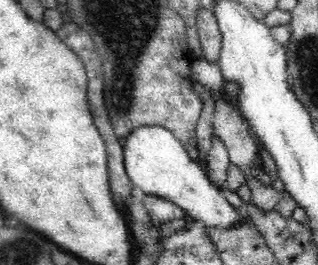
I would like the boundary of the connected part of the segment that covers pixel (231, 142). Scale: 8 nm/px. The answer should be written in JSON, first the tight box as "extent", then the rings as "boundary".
{"extent":[213,98,283,212],"boundary":[[[219,98],[217,104],[215,104],[213,128],[215,128],[215,136],[219,136],[219,138],[225,142],[225,146],[227,146],[227,150],[229,150],[229,158],[231,158],[231,162],[233,162],[235,166],[239,166],[239,168],[243,170],[243,174],[247,176],[247,184],[249,184],[249,190],[251,190],[251,204],[253,204],[255,208],[263,210],[263,212],[271,212],[271,210],[275,210],[277,204],[279,204],[279,200],[281,200],[283,196],[281,196],[273,186],[265,186],[263,182],[259,182],[259,180],[253,178],[251,166],[253,166],[253,164],[257,162],[257,158],[259,158],[261,142],[253,136],[249,124],[247,124],[245,118],[241,116],[241,112],[239,112],[237,108],[233,108],[231,104],[227,104],[223,98]]]}

